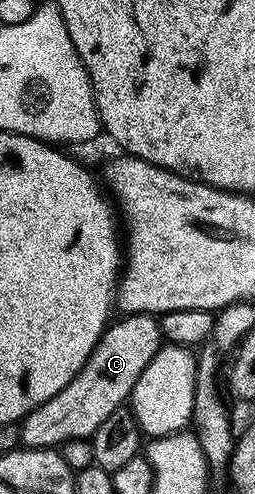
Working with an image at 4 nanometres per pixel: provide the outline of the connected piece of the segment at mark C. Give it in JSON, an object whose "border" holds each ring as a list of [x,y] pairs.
{"border":[[[127,314],[124,320],[108,323],[95,349],[72,380],[66,381],[51,398],[23,417],[18,425],[24,448],[53,448],[71,440],[91,438],[109,414],[128,403],[145,366],[164,343],[159,320],[151,314]]]}

